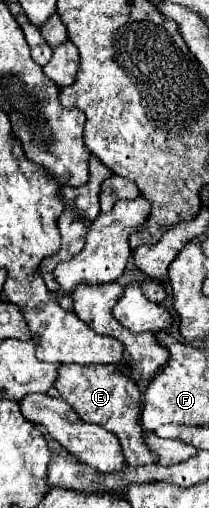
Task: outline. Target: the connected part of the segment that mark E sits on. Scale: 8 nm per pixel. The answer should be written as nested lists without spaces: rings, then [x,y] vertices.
[[[70,364],[70,366],[60,366],[58,370],[58,380],[54,386],[60,396],[74,408],[74,412],[88,424],[98,424],[106,430],[110,430],[112,434],[118,436],[120,446],[124,450],[124,458],[128,464],[150,464],[152,460],[152,452],[148,452],[144,440],[140,440],[142,436],[142,426],[138,424],[138,414],[140,414],[140,392],[138,386],[128,380],[118,368],[116,364],[88,364],[88,366],[80,366],[80,364]]]

